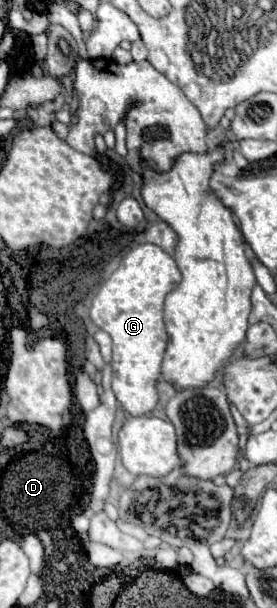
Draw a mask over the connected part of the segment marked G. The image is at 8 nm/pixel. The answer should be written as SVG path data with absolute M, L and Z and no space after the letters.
M141 243L119 263L117 271L99 289L91 305L91 321L113 339L113 393L131 415L149 415L157 405L157 379L167 347L163 301L181 283L181 271L171 255L153 243Z

